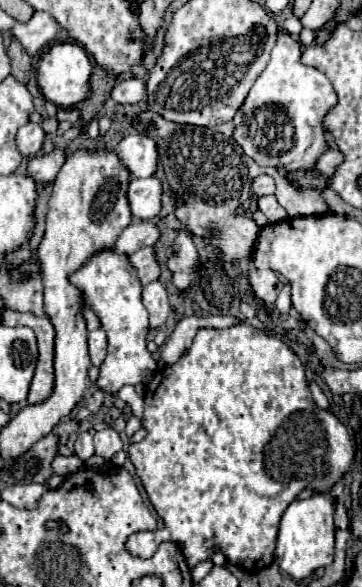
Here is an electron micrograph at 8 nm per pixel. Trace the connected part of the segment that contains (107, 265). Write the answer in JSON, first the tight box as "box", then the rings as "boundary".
{"box":[70,249,156,393],"boundary":[[[112,249],[96,253],[88,263],[84,263],[70,281],[82,291],[84,303],[94,307],[96,315],[102,321],[107,336],[107,354],[100,367],[98,387],[106,393],[116,393],[124,385],[148,383],[154,377],[156,361],[152,353],[146,349],[148,335],[148,313],[142,305],[142,285],[136,277],[134,267],[130,265],[126,255],[118,255]]]}

